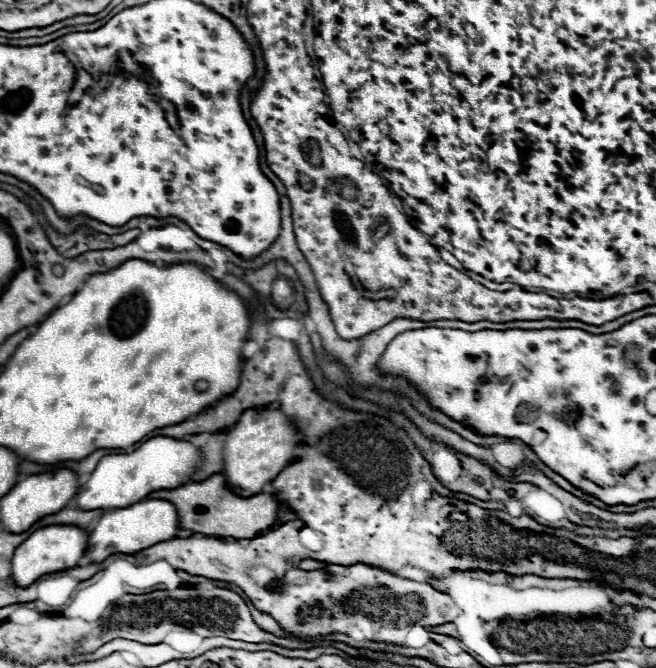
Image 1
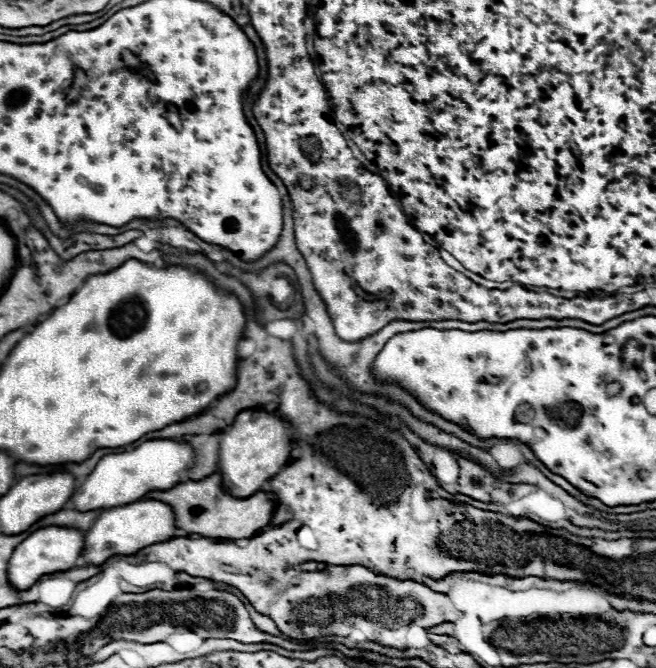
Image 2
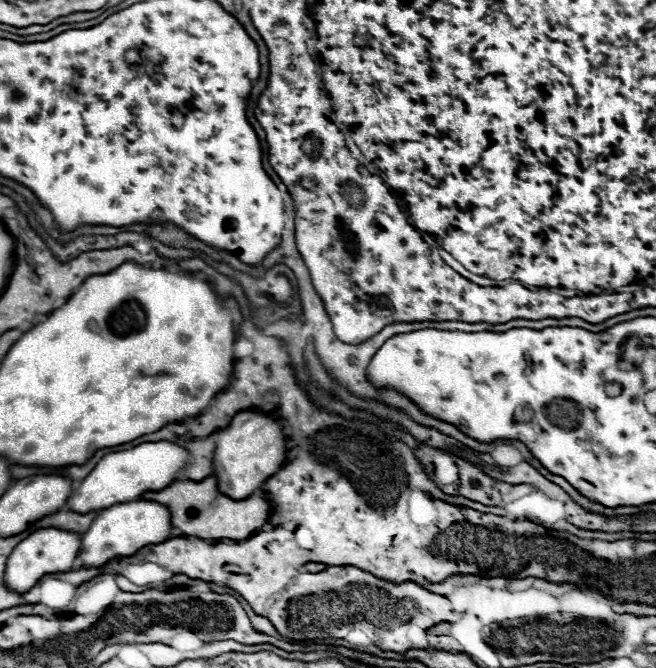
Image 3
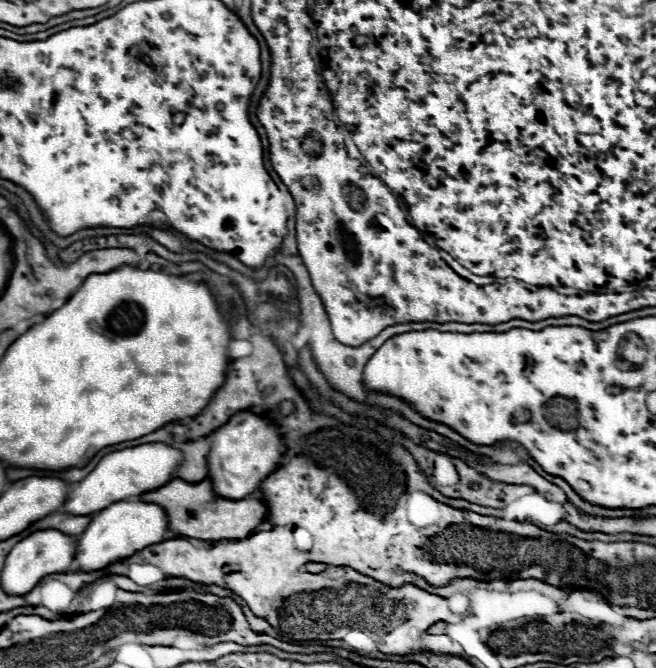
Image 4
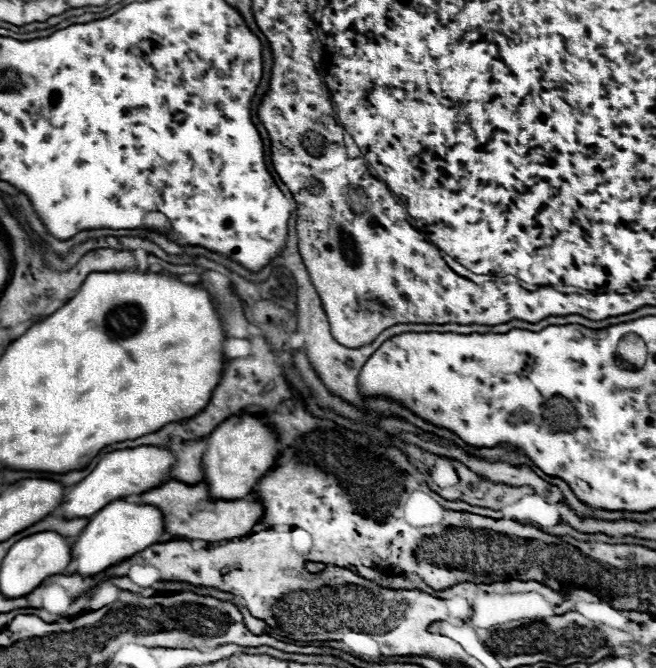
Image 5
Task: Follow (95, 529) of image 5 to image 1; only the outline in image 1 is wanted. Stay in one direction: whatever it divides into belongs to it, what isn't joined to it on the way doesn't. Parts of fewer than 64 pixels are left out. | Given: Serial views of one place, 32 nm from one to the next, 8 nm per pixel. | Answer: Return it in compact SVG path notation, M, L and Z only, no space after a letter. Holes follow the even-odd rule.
M142 500L136 502L128 508L116 508L108 510L98 526L90 532L88 538L88 548L86 548L86 558L90 562L102 562L112 554L134 554L144 548L150 548L158 542L166 542L176 538L176 532L180 530L178 526L178 512L172 502L166 500Z

